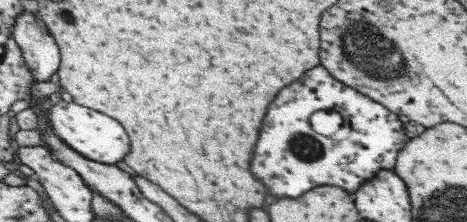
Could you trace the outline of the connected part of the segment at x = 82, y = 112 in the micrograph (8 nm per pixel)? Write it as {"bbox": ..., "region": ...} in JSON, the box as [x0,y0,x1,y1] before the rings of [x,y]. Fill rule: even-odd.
{"bbox":[52,100,132,165],"region":[[[60,100],[56,107],[52,108],[52,127],[56,133],[72,145],[72,149],[80,151],[82,155],[94,161],[116,165],[118,161],[126,161],[128,155],[132,153],[132,139],[128,135],[128,130],[124,127],[123,122],[118,121],[111,114],[102,113],[100,110],[89,108],[88,106]]]}

